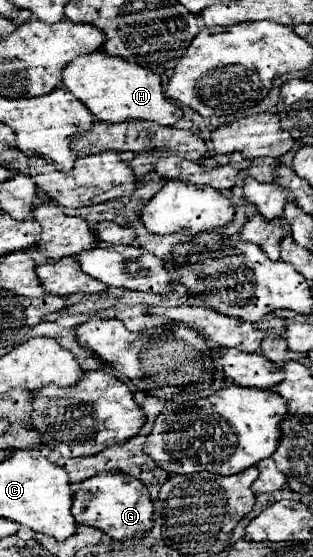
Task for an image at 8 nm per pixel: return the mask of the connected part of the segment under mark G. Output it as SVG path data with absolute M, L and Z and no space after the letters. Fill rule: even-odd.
M118 471L100 473L82 481L78 485L78 491L74 493L72 515L78 525L96 527L110 535L114 541L140 539L154 527L154 507L146 485L132 475L124 475Z

